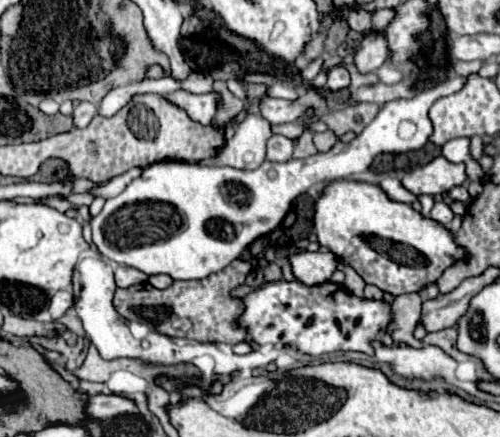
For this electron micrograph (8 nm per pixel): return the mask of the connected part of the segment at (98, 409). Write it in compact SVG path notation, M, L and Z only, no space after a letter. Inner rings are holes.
M95 395L85 405L85 421L107 421L135 411L135 403L119 395Z

